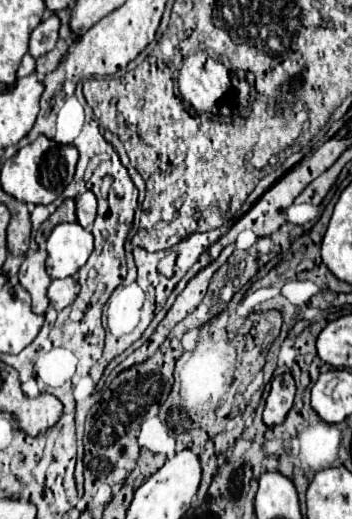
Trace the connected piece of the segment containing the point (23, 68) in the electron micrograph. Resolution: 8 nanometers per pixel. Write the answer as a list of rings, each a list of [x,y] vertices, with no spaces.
[[[27,53],[25,57],[23,57],[23,61],[21,61],[21,65],[19,65],[19,69],[17,69],[17,79],[21,79],[21,77],[25,77],[25,75],[31,75],[35,71],[35,59]]]

